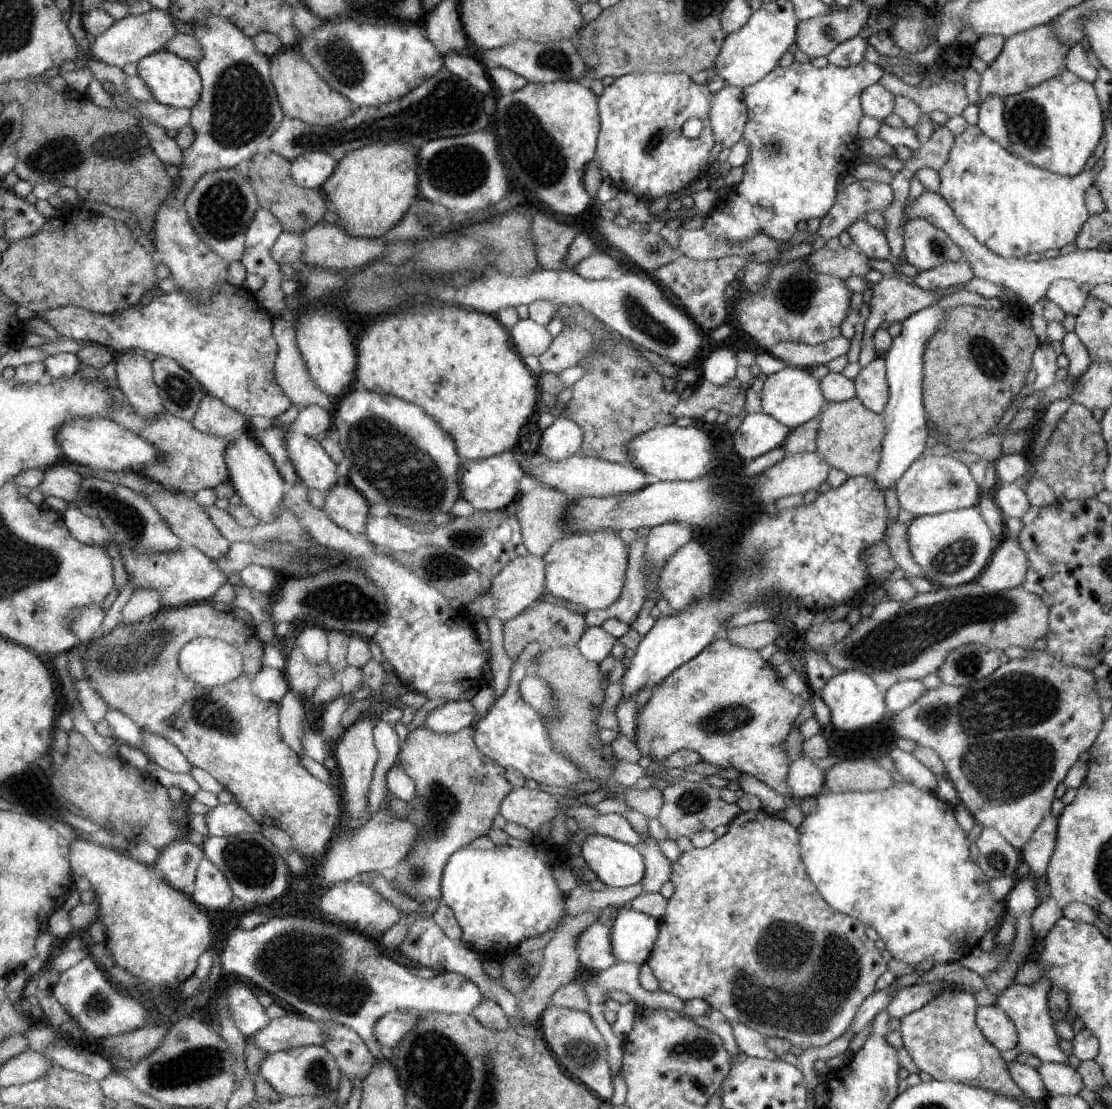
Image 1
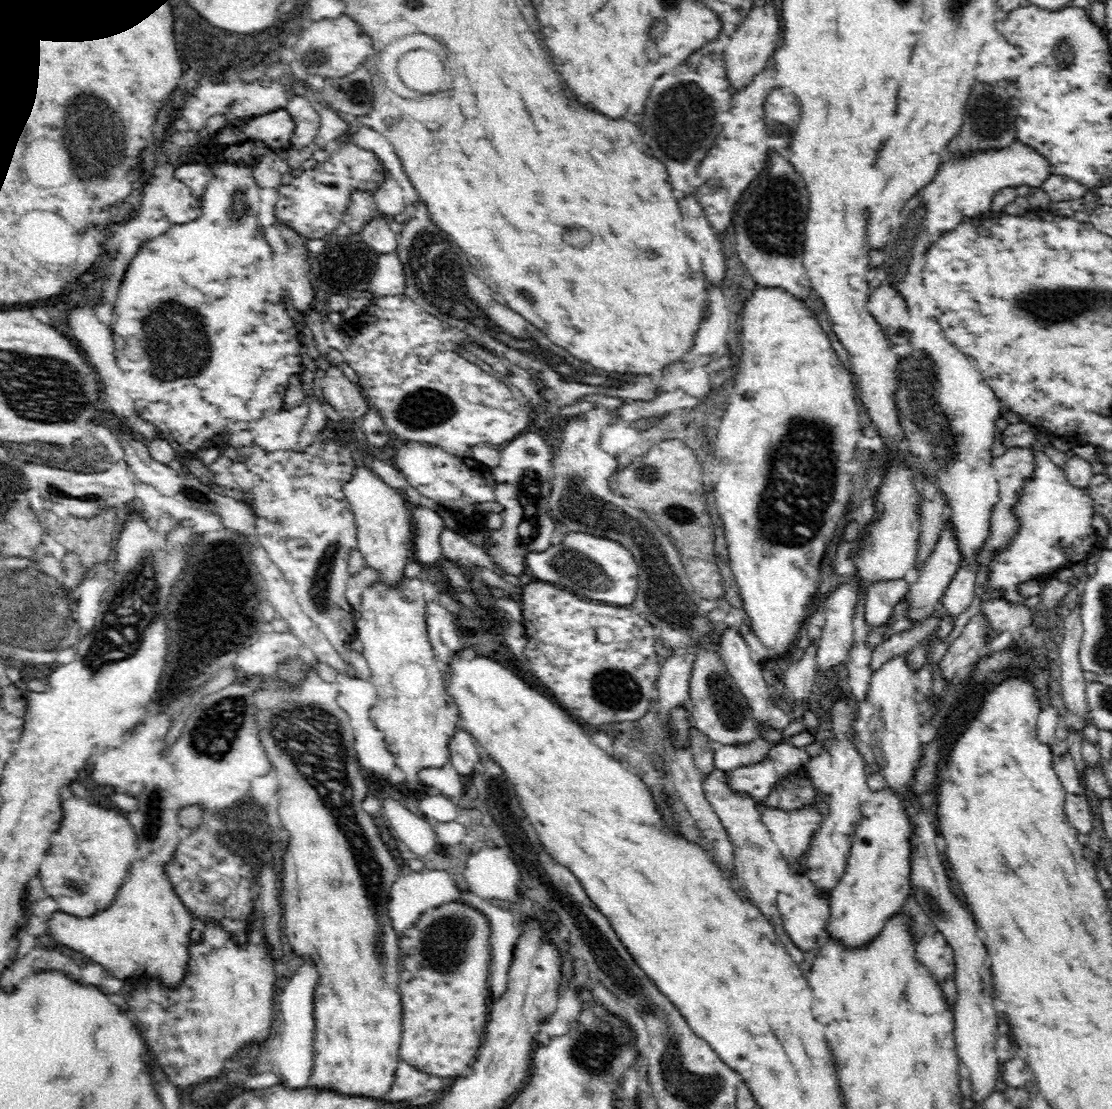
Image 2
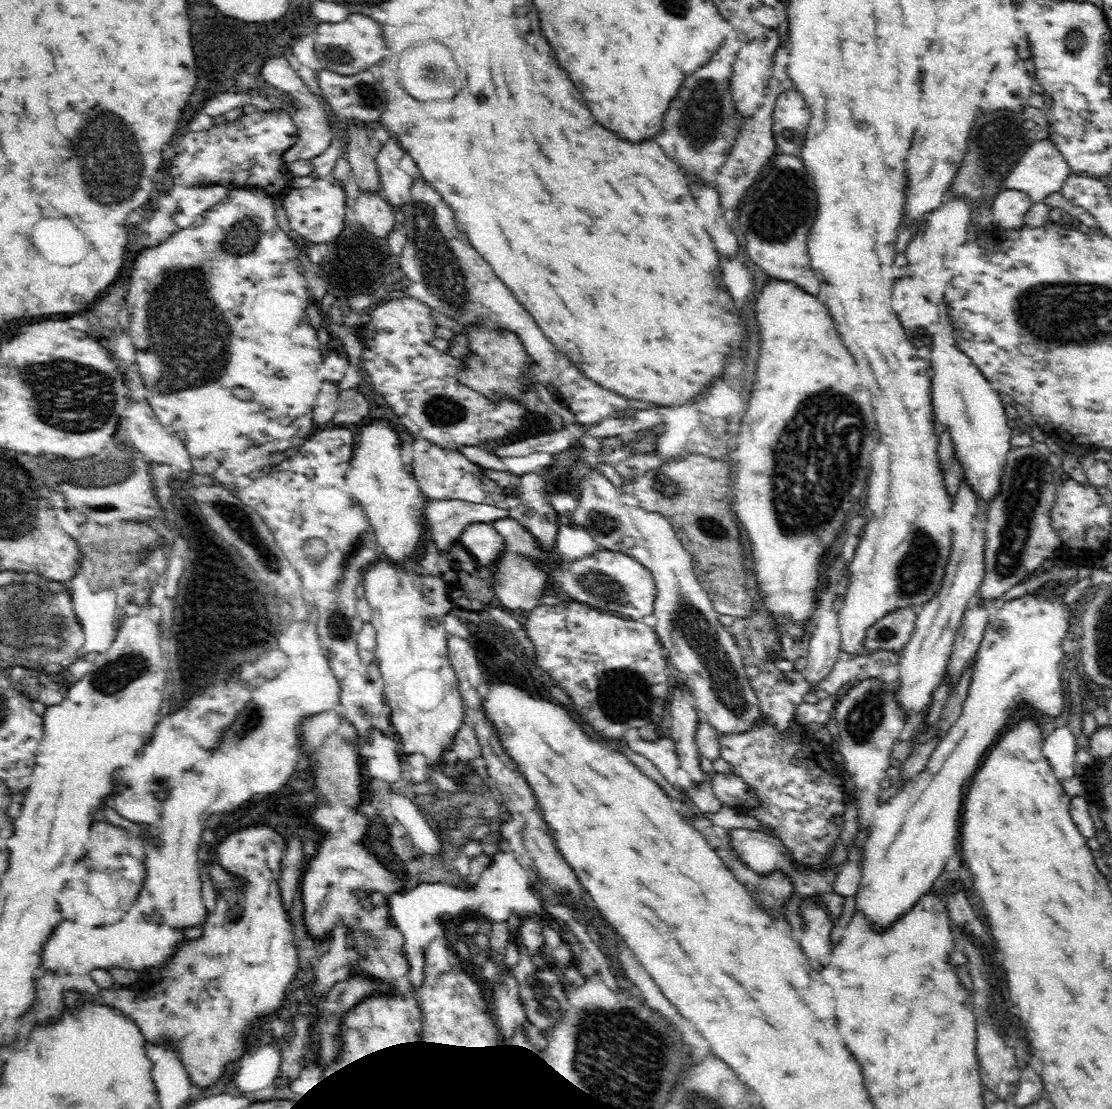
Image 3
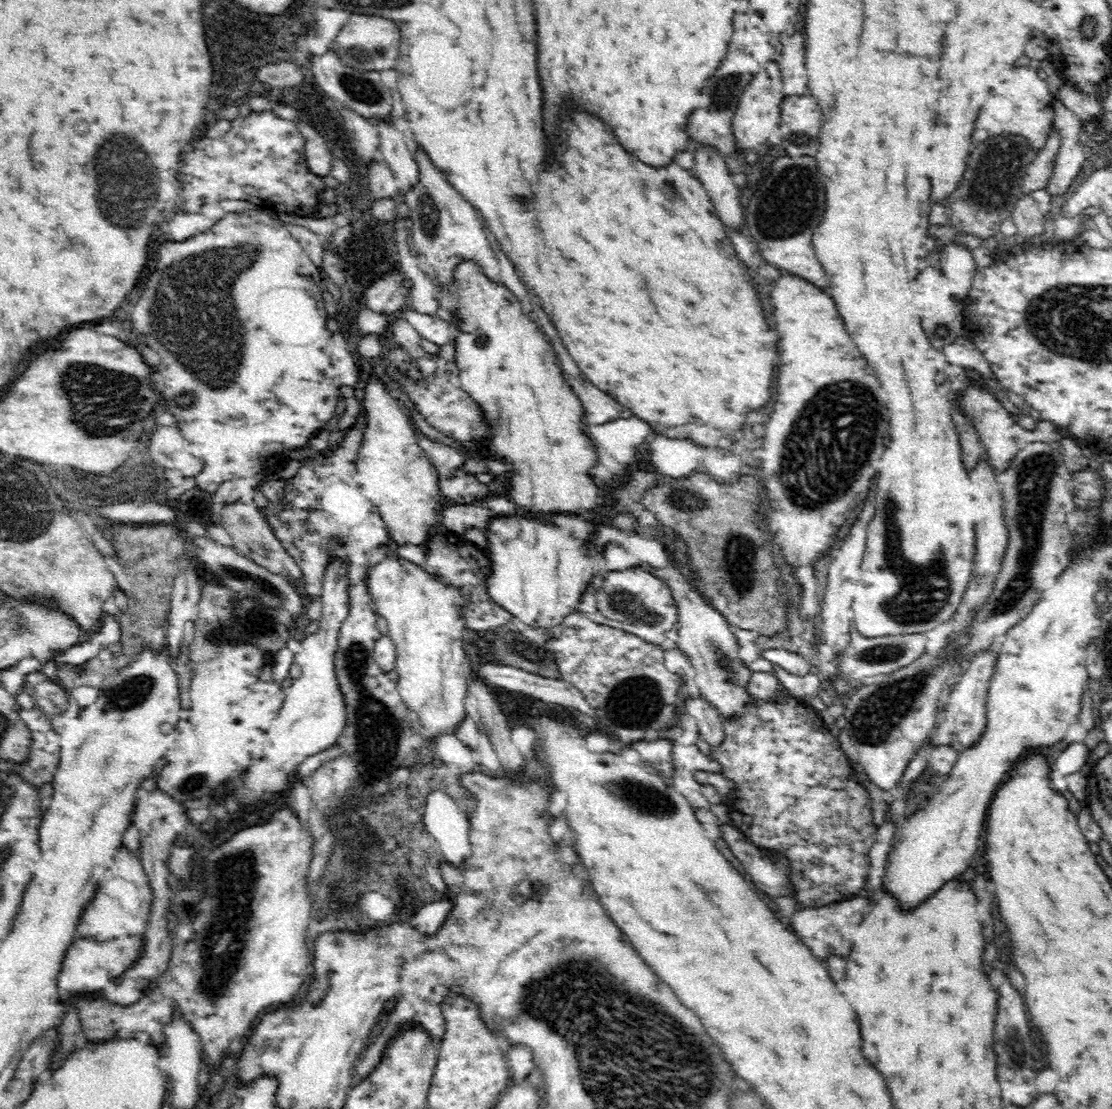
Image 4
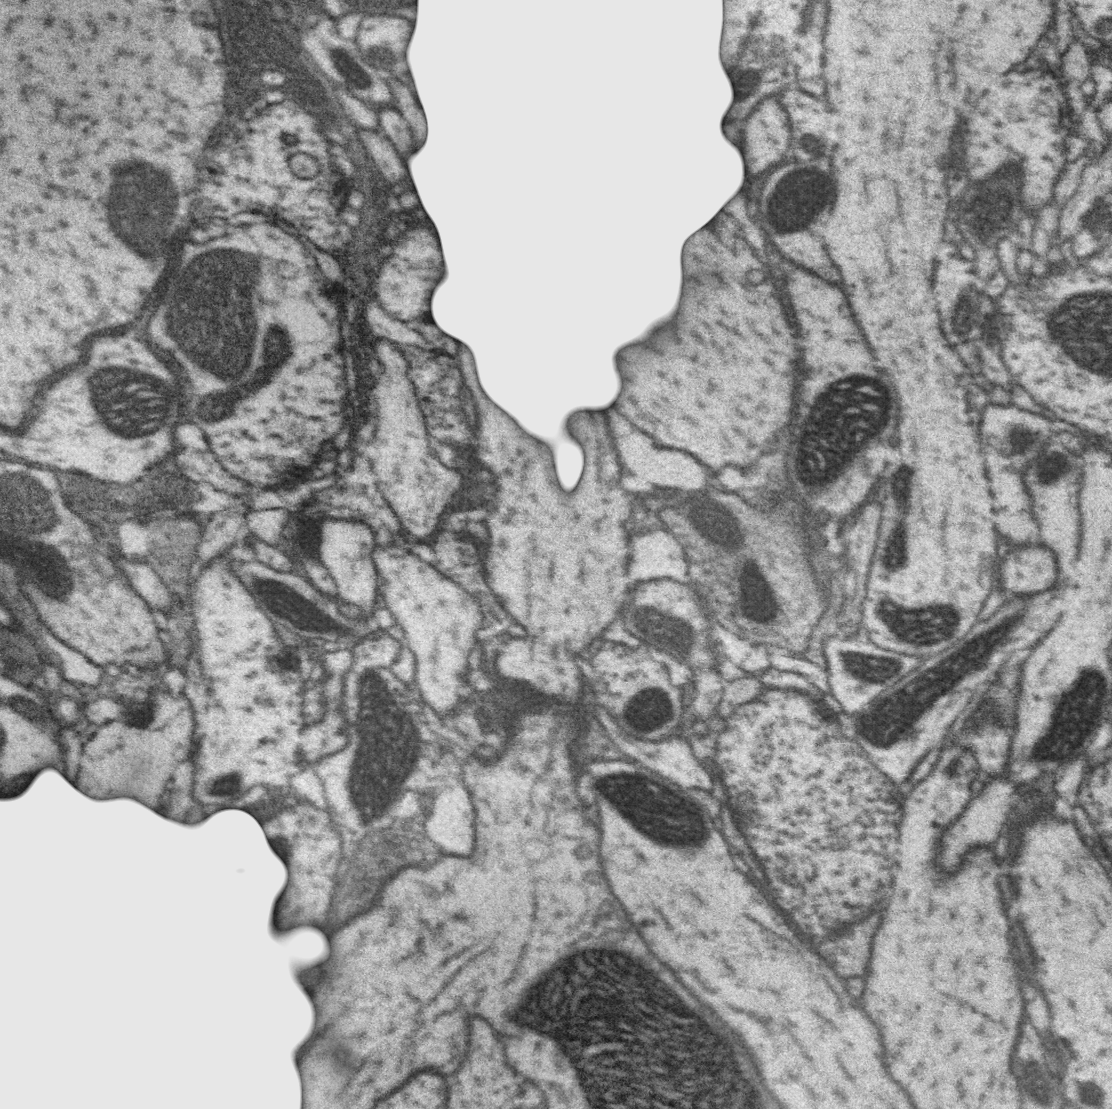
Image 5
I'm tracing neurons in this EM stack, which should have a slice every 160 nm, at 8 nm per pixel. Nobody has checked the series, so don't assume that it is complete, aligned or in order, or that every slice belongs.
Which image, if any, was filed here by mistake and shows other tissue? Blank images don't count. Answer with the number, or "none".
1

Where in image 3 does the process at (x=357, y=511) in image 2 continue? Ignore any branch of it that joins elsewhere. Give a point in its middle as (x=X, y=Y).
(x=394, y=504)

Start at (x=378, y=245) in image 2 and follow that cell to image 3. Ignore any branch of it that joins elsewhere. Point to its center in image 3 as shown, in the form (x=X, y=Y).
(x=372, y=211)

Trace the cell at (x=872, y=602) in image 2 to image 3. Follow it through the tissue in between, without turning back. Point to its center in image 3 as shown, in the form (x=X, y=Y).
(x=892, y=635)

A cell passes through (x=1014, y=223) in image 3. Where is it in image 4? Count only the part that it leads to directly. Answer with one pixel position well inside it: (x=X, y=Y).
(x=1029, y=216)

